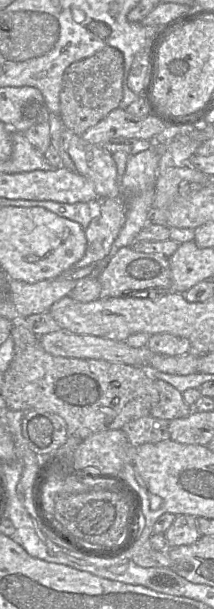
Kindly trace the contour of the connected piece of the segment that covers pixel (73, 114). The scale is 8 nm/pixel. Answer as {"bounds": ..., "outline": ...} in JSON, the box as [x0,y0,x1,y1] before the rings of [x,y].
{"bounds":[59,46,124,135],"outline":[[[105,46],[85,59],[72,63],[64,72],[59,116],[67,130],[82,135],[99,123],[123,99],[124,57],[116,48]]]}

